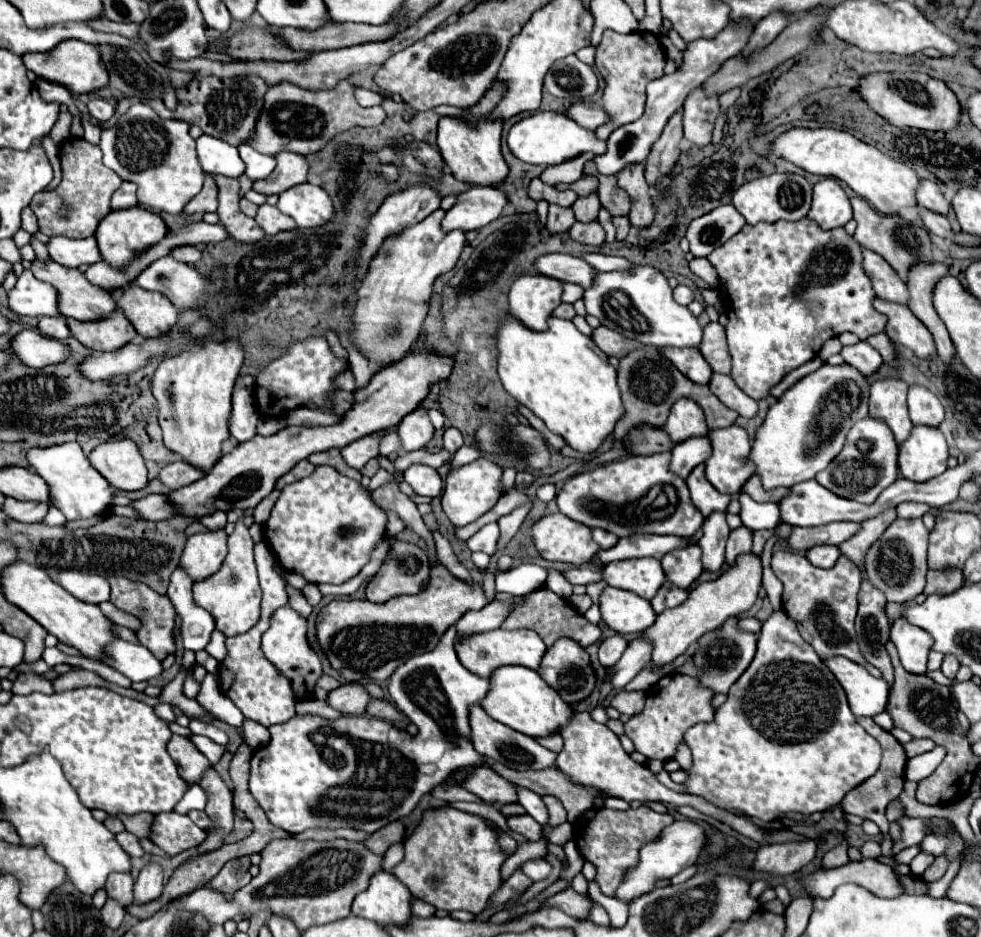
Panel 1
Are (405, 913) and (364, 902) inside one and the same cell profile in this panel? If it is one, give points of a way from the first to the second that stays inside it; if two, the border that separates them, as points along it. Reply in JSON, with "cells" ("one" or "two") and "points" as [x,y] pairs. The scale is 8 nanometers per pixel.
{"cells":"one","points":[[388,904]]}

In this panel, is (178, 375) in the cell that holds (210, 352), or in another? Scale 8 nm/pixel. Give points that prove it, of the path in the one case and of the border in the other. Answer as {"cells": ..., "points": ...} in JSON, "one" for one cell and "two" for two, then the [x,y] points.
{"cells":"one","points":[[193,364]]}

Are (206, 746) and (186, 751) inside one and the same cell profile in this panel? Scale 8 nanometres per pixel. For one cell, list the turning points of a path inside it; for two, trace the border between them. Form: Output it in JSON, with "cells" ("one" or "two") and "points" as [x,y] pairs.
{"cells":"two","points":[[188,737],[189,741],[207,759],[210,759],[212,766]]}

